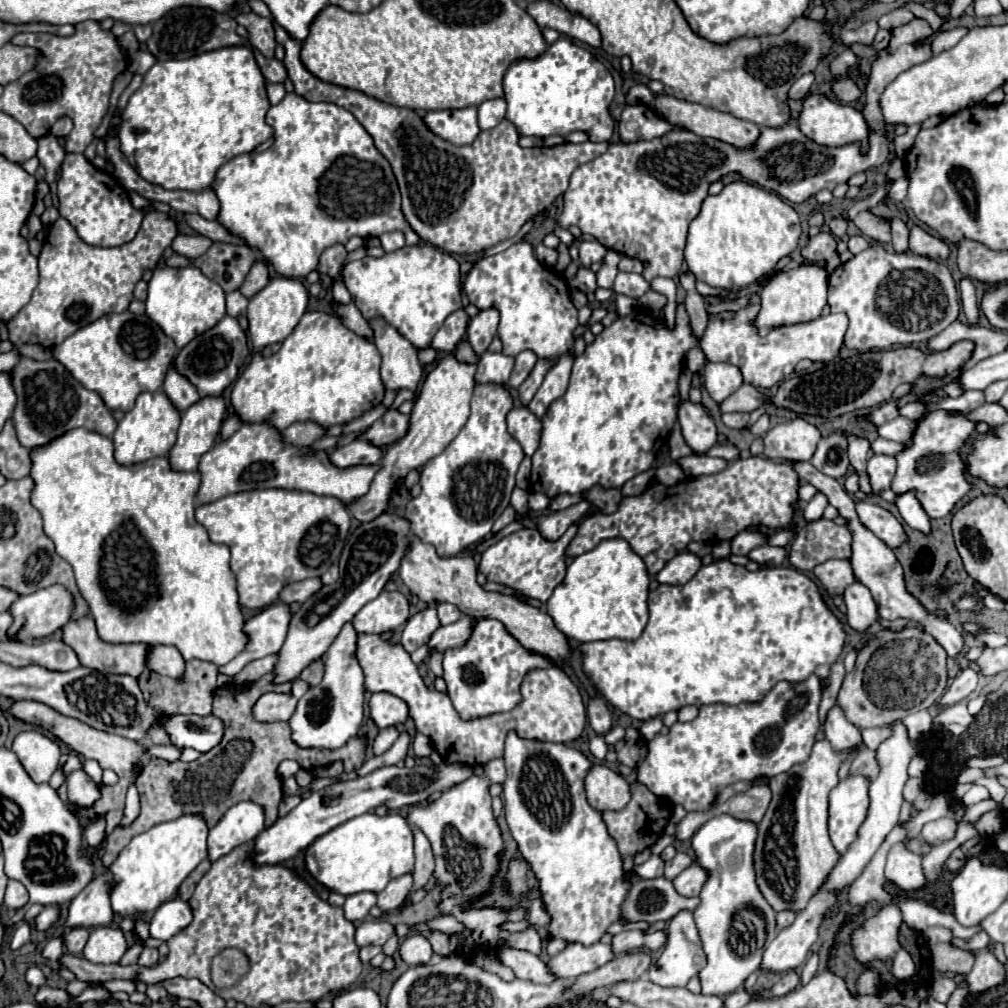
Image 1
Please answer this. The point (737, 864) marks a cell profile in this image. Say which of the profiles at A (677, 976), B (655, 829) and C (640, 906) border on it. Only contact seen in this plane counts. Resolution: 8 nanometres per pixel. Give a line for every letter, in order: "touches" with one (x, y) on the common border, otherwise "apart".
A: touches (700, 943)
B: apart
C: touches (699, 903)

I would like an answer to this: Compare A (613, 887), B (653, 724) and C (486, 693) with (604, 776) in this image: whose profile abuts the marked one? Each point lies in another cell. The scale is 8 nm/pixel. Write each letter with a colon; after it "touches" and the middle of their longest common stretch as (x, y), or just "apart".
A: touches (586, 793)
B: apart
C: apart

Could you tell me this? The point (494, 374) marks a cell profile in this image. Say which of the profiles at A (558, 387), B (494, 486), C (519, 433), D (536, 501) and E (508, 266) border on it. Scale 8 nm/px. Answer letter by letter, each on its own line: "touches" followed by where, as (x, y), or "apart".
A: apart
B: touches (491, 382)
C: apart
D: apart
E: touches (508, 354)

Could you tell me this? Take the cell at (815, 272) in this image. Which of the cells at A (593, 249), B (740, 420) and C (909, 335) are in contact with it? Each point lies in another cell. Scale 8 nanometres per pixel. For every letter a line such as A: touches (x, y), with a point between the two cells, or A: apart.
A: apart
B: apart
C: touches (827, 288)

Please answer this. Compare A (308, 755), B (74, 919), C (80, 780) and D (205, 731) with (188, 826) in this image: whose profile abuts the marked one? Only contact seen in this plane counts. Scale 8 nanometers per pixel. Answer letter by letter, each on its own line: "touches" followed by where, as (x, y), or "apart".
A: touches (171, 820)
B: touches (111, 892)
C: apart
D: apart

